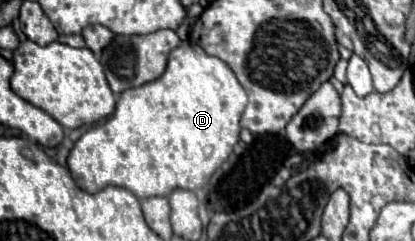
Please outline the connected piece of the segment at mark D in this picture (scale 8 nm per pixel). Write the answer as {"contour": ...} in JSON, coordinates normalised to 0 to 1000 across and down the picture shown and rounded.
{"contour":[[[439,178],[439,195],[424,195],[424,203],[410,220],[410,237],[405,237],[405,278],[400,278],[400,295],[395,295],[390,320],[381,320],[381,328],[371,328],[371,336],[361,336],[361,344],[347,344],[347,353],[337,353],[337,361],[304,369],[304,378],[289,394],[289,411],[280,419],[275,469],[270,469],[255,502],[246,502],[241,519],[212,535],[212,544],[178,593],[173,627],[164,635],[164,701],[169,701],[169,718],[173,718],[173,743],[178,743],[183,768],[188,768],[198,793],[207,793],[207,801],[236,801],[236,793],[246,793],[246,784],[260,776],[260,768],[280,768],[280,776],[299,776],[299,784],[318,793],[333,826],[376,817],[376,809],[405,817],[419,784],[453,784],[453,793],[482,784],[482,776],[492,776],[492,768],[506,751],[511,718],[549,660],[549,643],[559,635],[564,602],[573,593],[573,577],[578,577],[578,477],[583,477],[583,461],[588,461],[588,444],[593,444],[593,419],[598,419],[598,411],[593,411],[593,378],[583,369],[583,353],[573,344],[569,311],[559,303],[559,286],[554,286],[535,245],[496,228],[496,220],[487,212],[487,195],[477,195],[477,187]]]}

